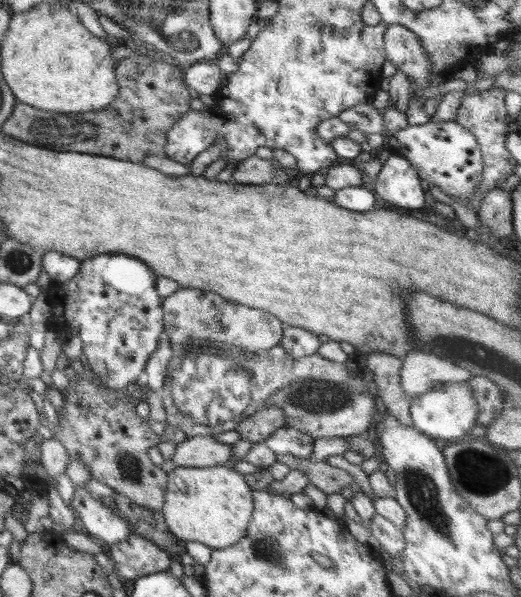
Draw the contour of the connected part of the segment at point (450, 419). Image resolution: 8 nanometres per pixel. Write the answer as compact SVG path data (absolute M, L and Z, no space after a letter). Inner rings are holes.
M447 382L413 398L410 416L414 427L431 438L455 439L470 433L477 425L478 405L472 397L470 385L465 382Z

